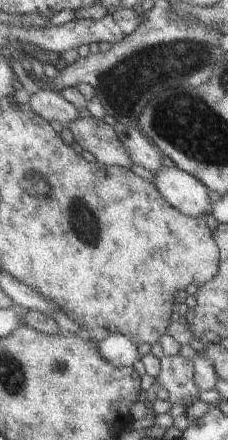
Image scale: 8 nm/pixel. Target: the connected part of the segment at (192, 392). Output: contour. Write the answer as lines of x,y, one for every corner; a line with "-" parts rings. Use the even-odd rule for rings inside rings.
164,355
158,360
160,368
154,381
167,391
167,401
171,404
183,403
185,407
189,407
199,396
199,391
193,383
192,361
177,355

